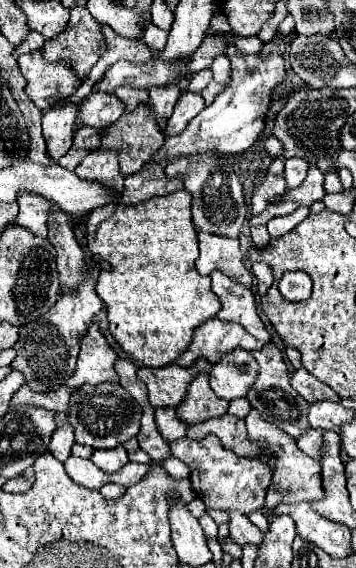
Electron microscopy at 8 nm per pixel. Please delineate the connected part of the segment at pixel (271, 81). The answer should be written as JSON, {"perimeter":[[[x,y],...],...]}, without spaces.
{"perimeter":[[[227,48],[227,58],[231,60],[233,68],[233,80],[227,90],[223,90],[211,106],[199,112],[181,134],[167,136],[153,162],[165,162],[167,156],[189,156],[201,152],[239,154],[255,144],[265,128],[265,114],[269,110],[271,92],[279,82],[285,80],[285,62],[281,54],[271,54],[265,60],[261,60],[257,54],[239,56],[235,48]]]}

